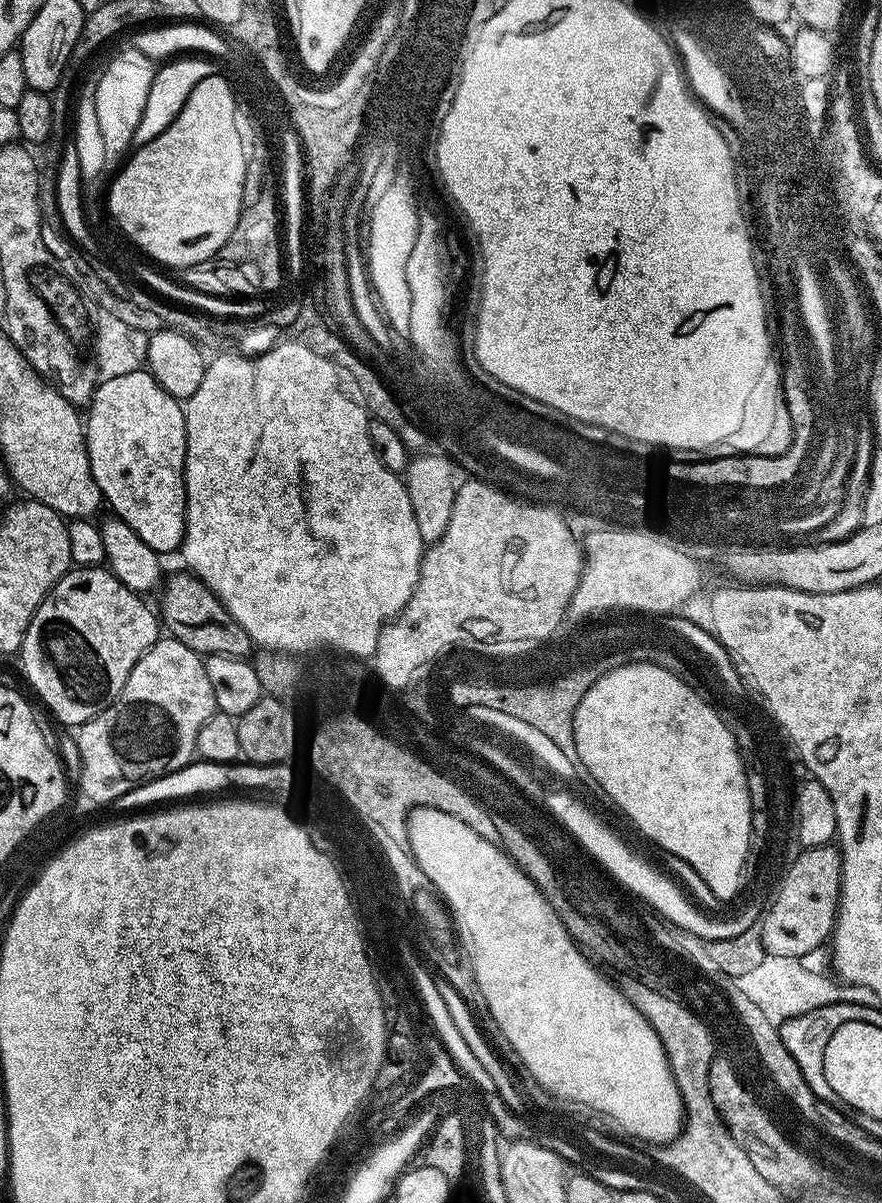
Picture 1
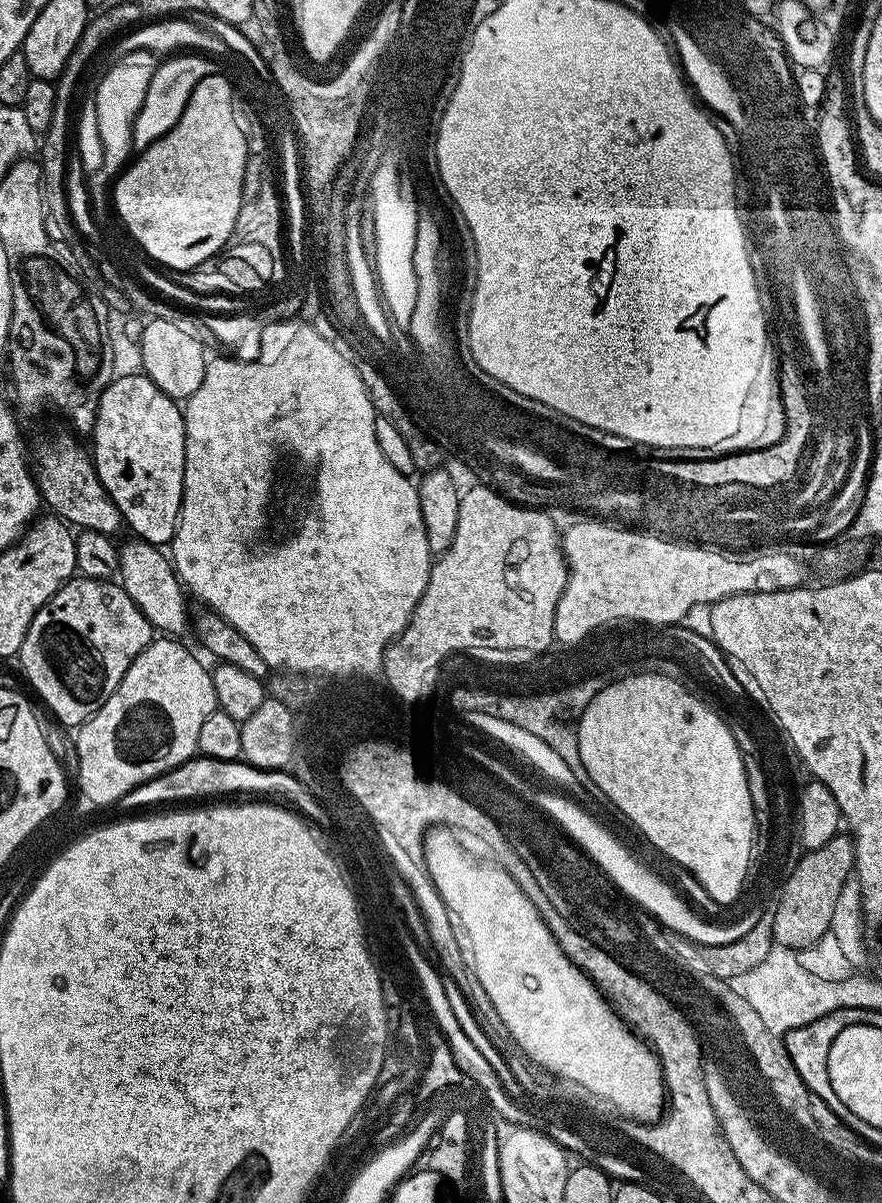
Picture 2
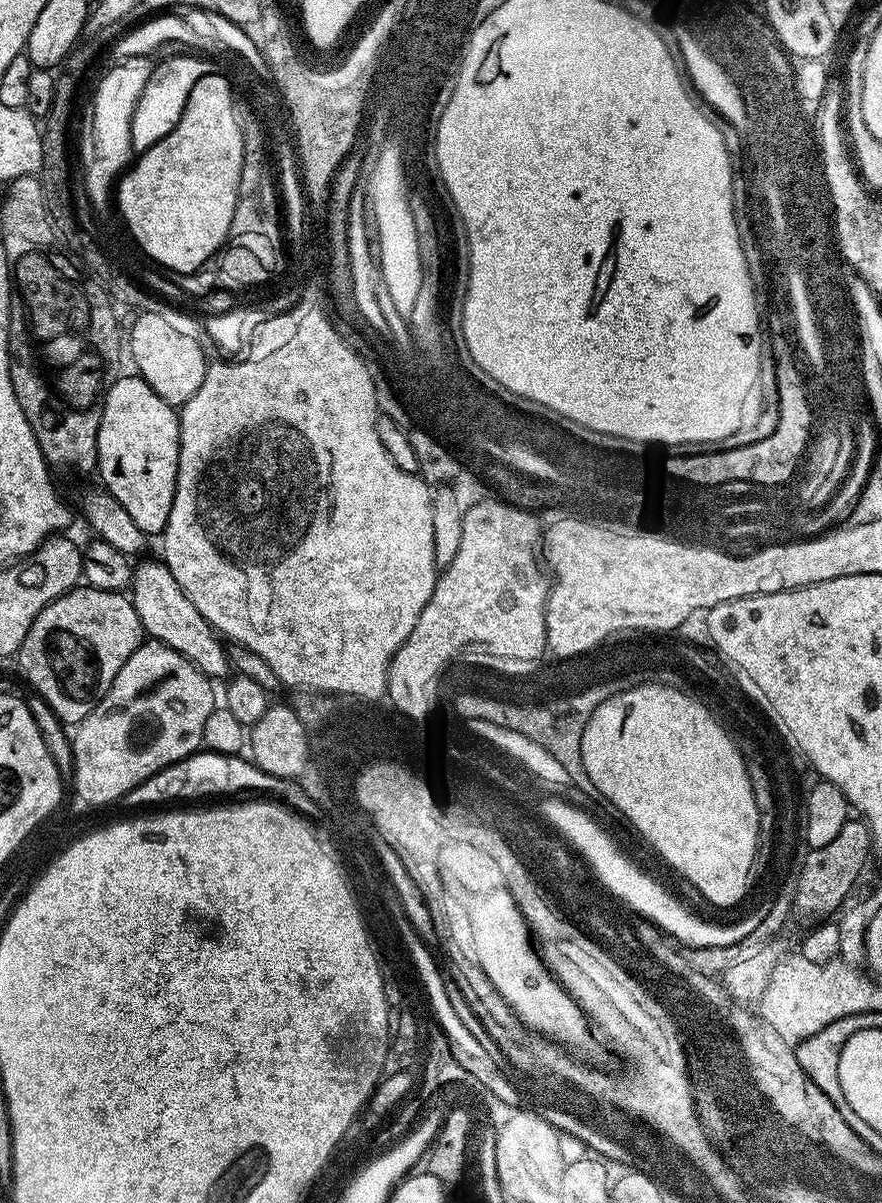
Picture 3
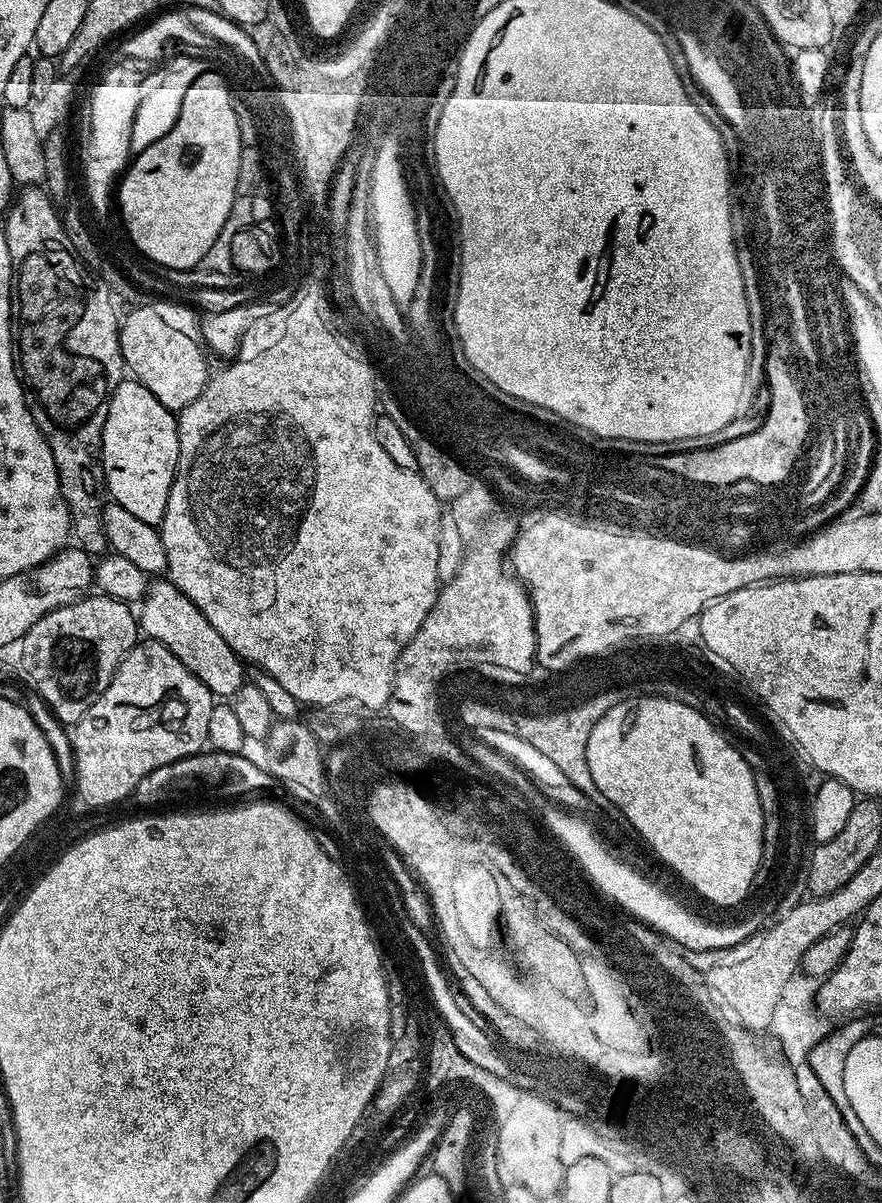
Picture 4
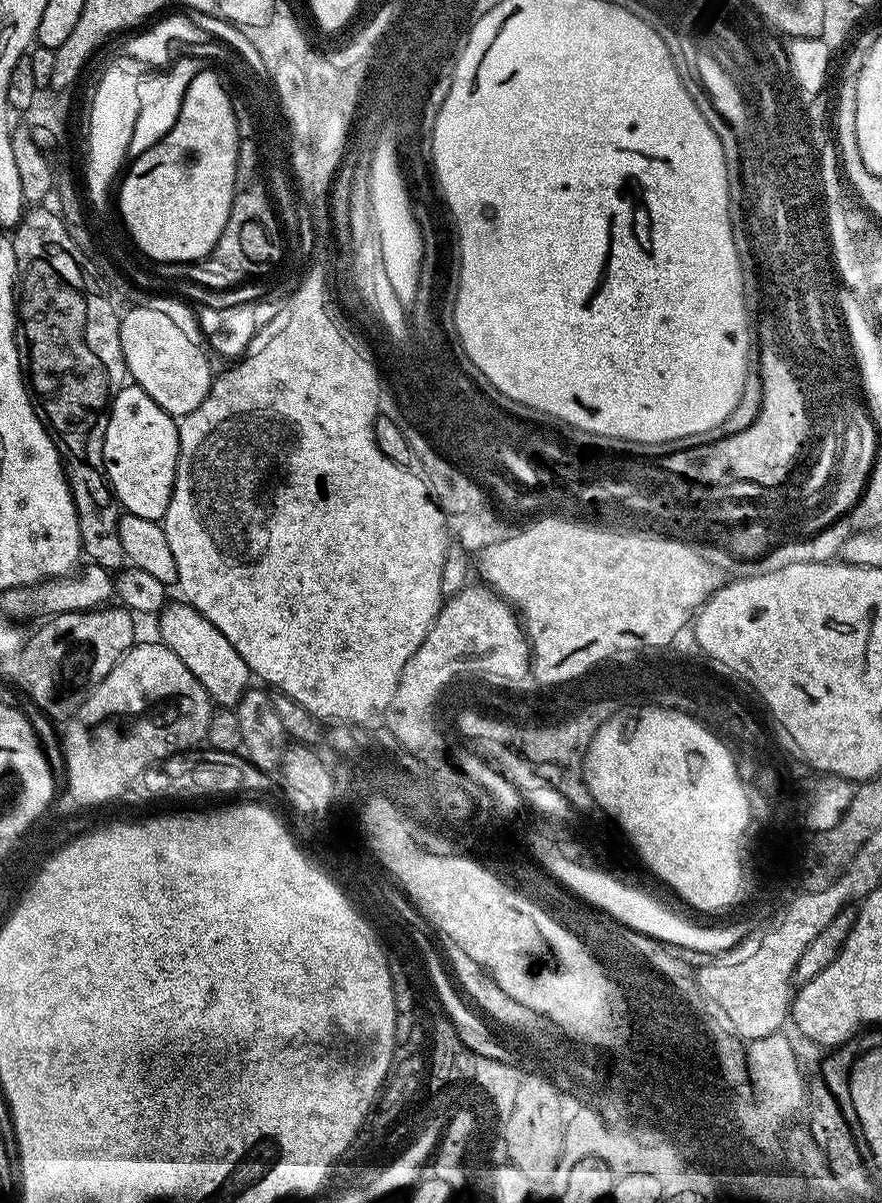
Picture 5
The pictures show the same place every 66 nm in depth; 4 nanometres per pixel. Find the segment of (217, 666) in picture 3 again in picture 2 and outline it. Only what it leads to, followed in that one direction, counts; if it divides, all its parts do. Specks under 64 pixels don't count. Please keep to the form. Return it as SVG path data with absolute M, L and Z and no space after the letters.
M131 538L125 544L119 545L120 549L120 570L118 573L118 583L120 587L126 590L126 594L130 594L130 598L138 606L138 610L142 610L142 614L150 621L153 629L157 633L167 634L172 638L183 637L183 632L190 628L190 616L188 620L188 604L184 601L186 597L185 589L180 583L180 578L176 574L176 569L172 566L172 561L167 555L164 556L157 545L146 542L139 538Z

